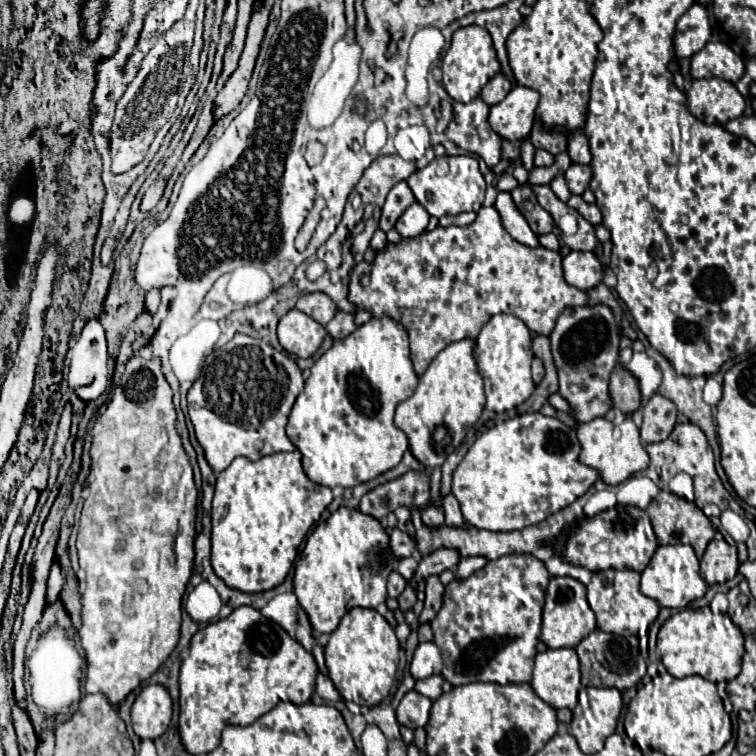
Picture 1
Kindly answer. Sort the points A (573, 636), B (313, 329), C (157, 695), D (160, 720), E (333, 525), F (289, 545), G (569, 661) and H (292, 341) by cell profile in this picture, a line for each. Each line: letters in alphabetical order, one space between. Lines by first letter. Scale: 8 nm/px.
A
B H
C D
E
F
G

